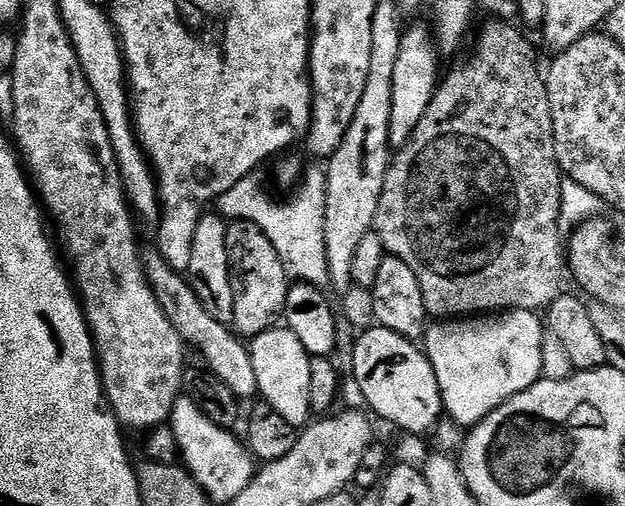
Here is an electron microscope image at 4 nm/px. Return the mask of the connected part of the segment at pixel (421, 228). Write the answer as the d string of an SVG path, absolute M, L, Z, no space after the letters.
M495 18L487 19L487 24L483 26L482 33L478 36L478 41L474 44L474 53L467 58L463 64L458 64L450 73L441 77L438 89L434 91L432 102L428 106L428 110L424 110L424 118L420 118L420 122L416 126L416 130L410 138L408 138L403 148L397 149L393 153L390 169L386 172L384 178L384 190L380 194L380 206L376 206L376 218L374 219L373 232L380 238L380 242L384 242L387 253L396 258L400 258L400 262L404 262L412 270L412 274L416 278L416 282L422 291L424 298L424 306L426 307L427 317L430 318L465 318L473 317L475 314L493 314L505 312L507 309L518 309L520 311L530 311L537 313L539 310L545 310L558 296L563 295L562 288L562 272L564 276L564 229L562 226L562 186L564 177L562 168L558 165L556 158L556 142L554 141L554 123L552 122L552 106L548 102L548 90L543 73L538 72L538 60L534 57L534 48L526 41L527 33L523 31L517 23L508 20L497 20Z

